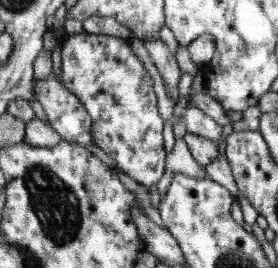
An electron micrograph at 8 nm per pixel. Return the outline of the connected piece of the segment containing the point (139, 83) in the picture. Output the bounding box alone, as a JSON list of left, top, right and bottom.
[61,34,165,187]

